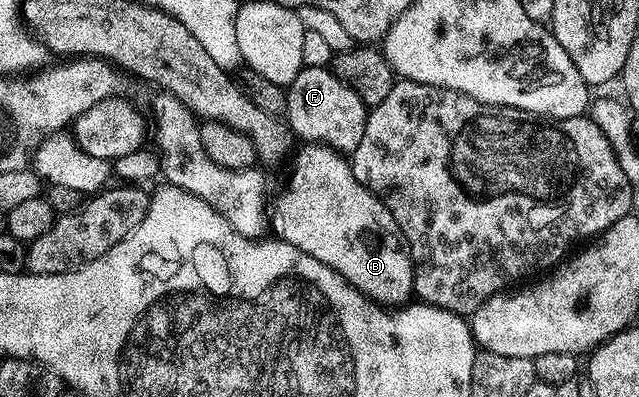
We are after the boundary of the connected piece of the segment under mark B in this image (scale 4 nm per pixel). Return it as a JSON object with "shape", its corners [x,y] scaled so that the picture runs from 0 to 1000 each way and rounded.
{"shape":[[[479,358],[479,360],[474,360],[471,370],[473,375],[469,375],[468,383],[463,385],[460,393],[460,426],[455,428],[454,446],[451,446],[448,453],[448,476],[444,476],[443,484],[438,486],[437,494],[430,499],[430,504],[429,504],[429,496],[426,504],[426,574],[430,574],[430,579],[435,582],[430,587],[433,587],[438,602],[443,605],[444,610],[451,610],[457,620],[463,620],[469,630],[476,630],[476,640],[488,640],[488,650],[495,650],[495,660],[507,660],[507,670],[513,670],[520,680],[526,680],[526,690],[532,690],[532,700],[538,700],[540,705],[543,705],[545,713],[549,720],[552,720],[552,725],[556,725],[557,730],[563,730],[574,751],[577,751],[577,756],[582,756],[587,763],[596,766],[599,771],[634,768],[637,758],[643,753],[643,746],[648,730],[648,665],[642,655],[642,640],[635,630],[635,620],[629,597],[623,592],[623,572],[618,569],[617,554],[613,552],[613,547],[610,547],[609,534],[599,526],[596,504],[593,504],[590,494],[584,494],[582,486],[579,486],[579,481],[576,481],[576,476],[571,474],[565,463],[565,458],[562,458],[562,453],[556,448],[556,443],[551,438],[551,428],[548,426],[548,406],[546,401],[543,401],[540,390],[537,390],[537,385],[526,383],[523,380],[523,375],[513,373],[507,363],[488,363],[488,360]]]}

